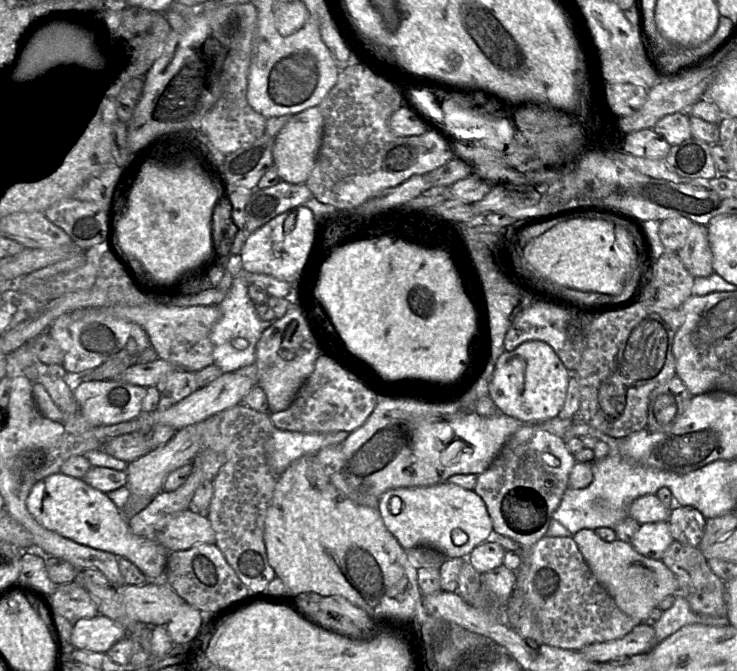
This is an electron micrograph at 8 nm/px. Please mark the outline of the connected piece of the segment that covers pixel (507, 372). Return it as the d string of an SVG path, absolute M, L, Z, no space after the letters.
M538 340L527 341L500 355L489 383L489 397L506 416L522 423L544 422L561 411L571 376L551 346Z

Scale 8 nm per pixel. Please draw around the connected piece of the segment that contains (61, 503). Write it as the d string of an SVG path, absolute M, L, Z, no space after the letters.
M60 472L52 474L33 485L26 506L36 521L46 529L79 544L124 557L148 579L164 575L169 552L154 539L132 534L123 511L117 508L106 493L93 488L83 479Z

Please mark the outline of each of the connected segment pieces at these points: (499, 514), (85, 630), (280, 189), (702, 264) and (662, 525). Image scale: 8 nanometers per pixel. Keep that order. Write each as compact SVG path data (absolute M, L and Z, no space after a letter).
M523 425L504 443L491 465L477 475L474 488L485 502L493 523L493 532L530 547L547 532L552 515L568 489L568 479L576 461L566 448L564 440L535 425Z
M98 614L90 619L79 619L72 625L70 643L74 649L106 653L112 645L128 636L128 631L119 623Z
M281 181L270 188L256 188L245 208L245 227L253 233L276 216L304 205L313 197L306 184Z
M693 222L677 254L692 276L707 277L714 273L707 225Z
M661 521L640 525L631 545L641 555L661 560L664 552L673 541L668 521Z

